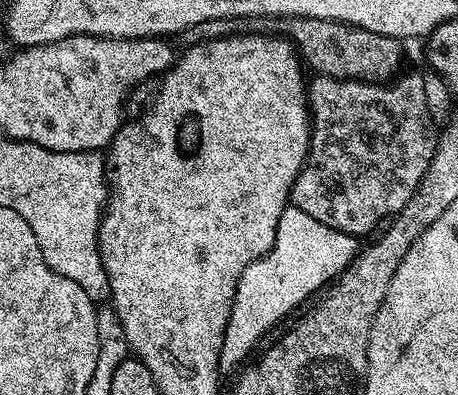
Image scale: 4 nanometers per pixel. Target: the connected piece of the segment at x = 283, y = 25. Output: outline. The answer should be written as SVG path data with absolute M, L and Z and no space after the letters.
M228 17L208 19L192 24L176 35L181 50L198 43L235 36L276 36L292 42L300 59L323 77L346 81L366 81L383 84L393 80L401 70L401 42L390 36L378 35L356 26L346 26L339 21L310 19L309 17Z

